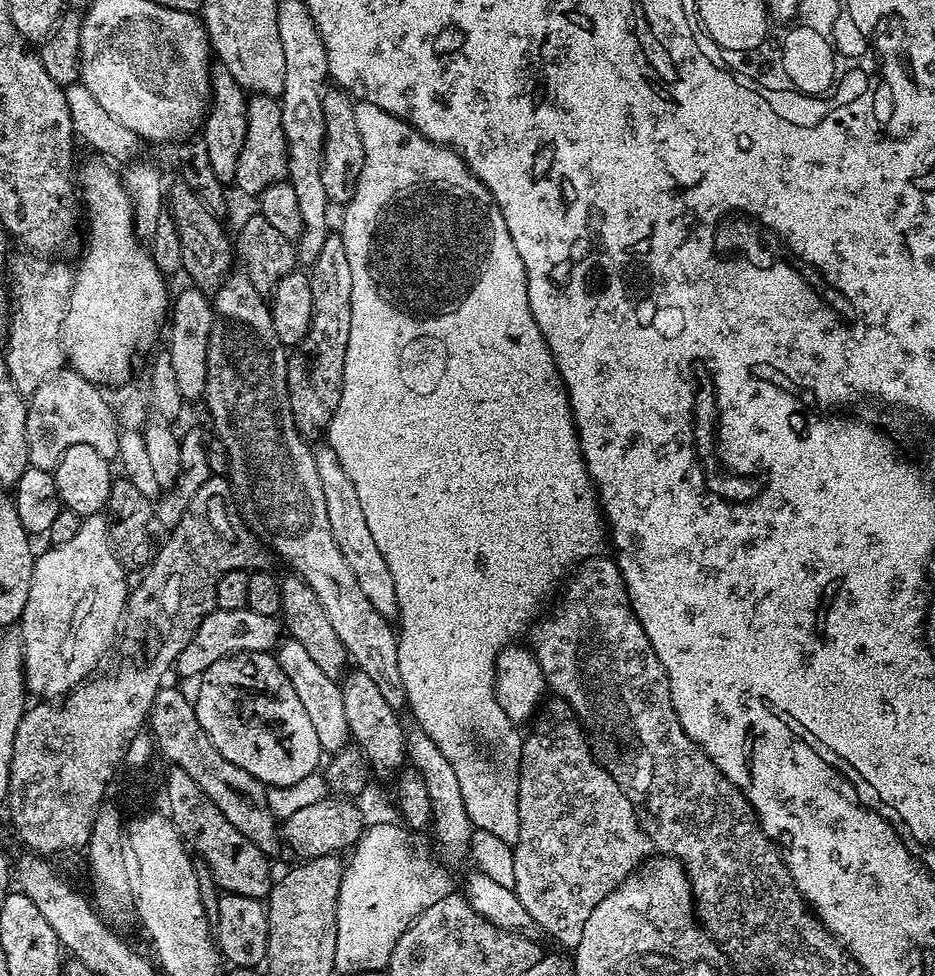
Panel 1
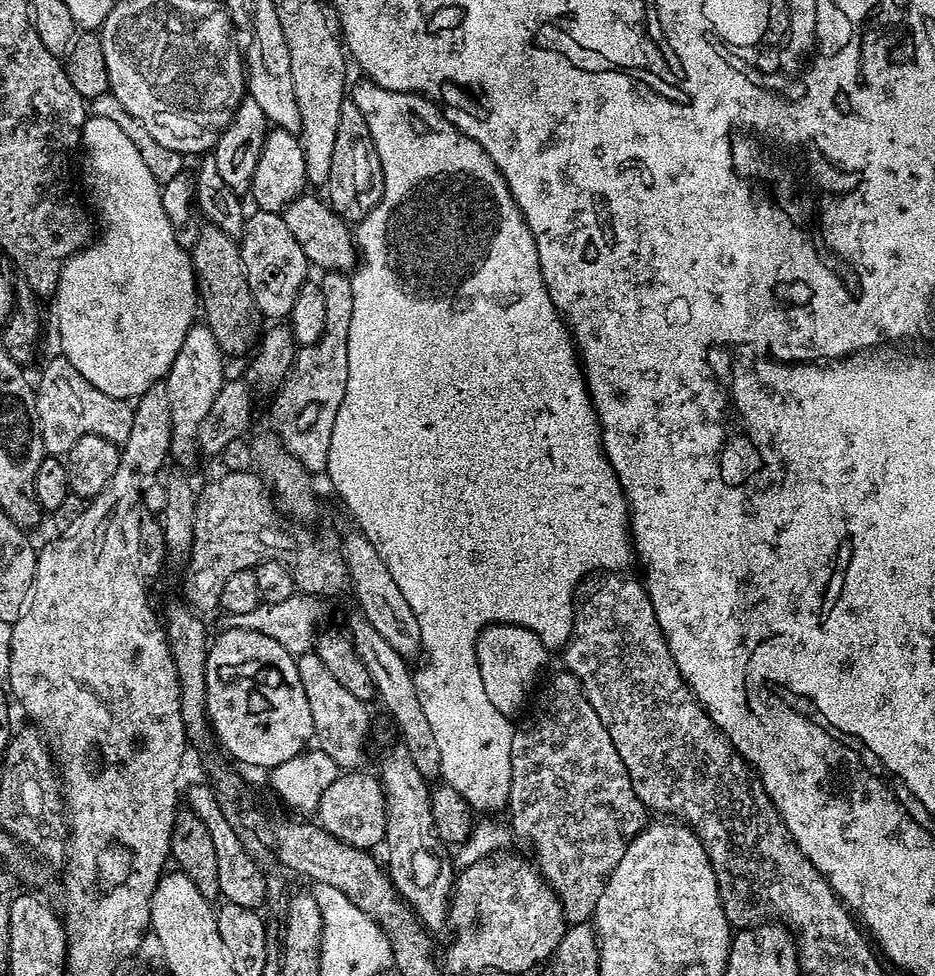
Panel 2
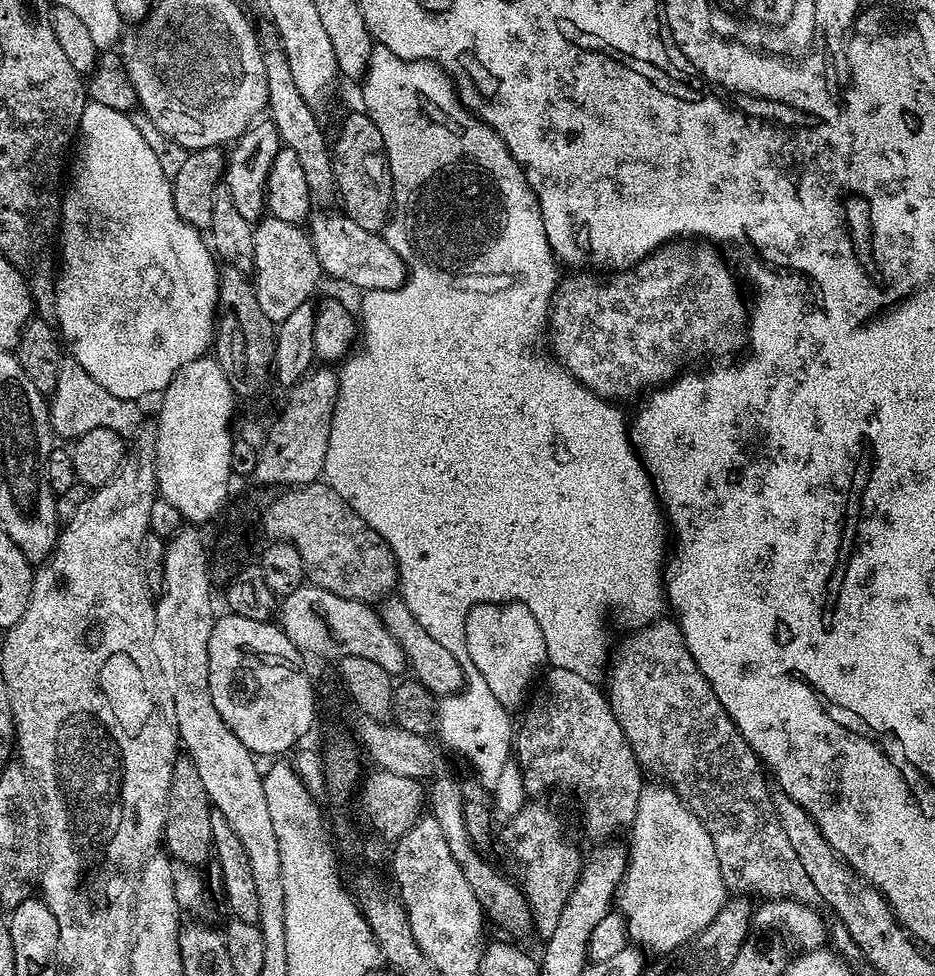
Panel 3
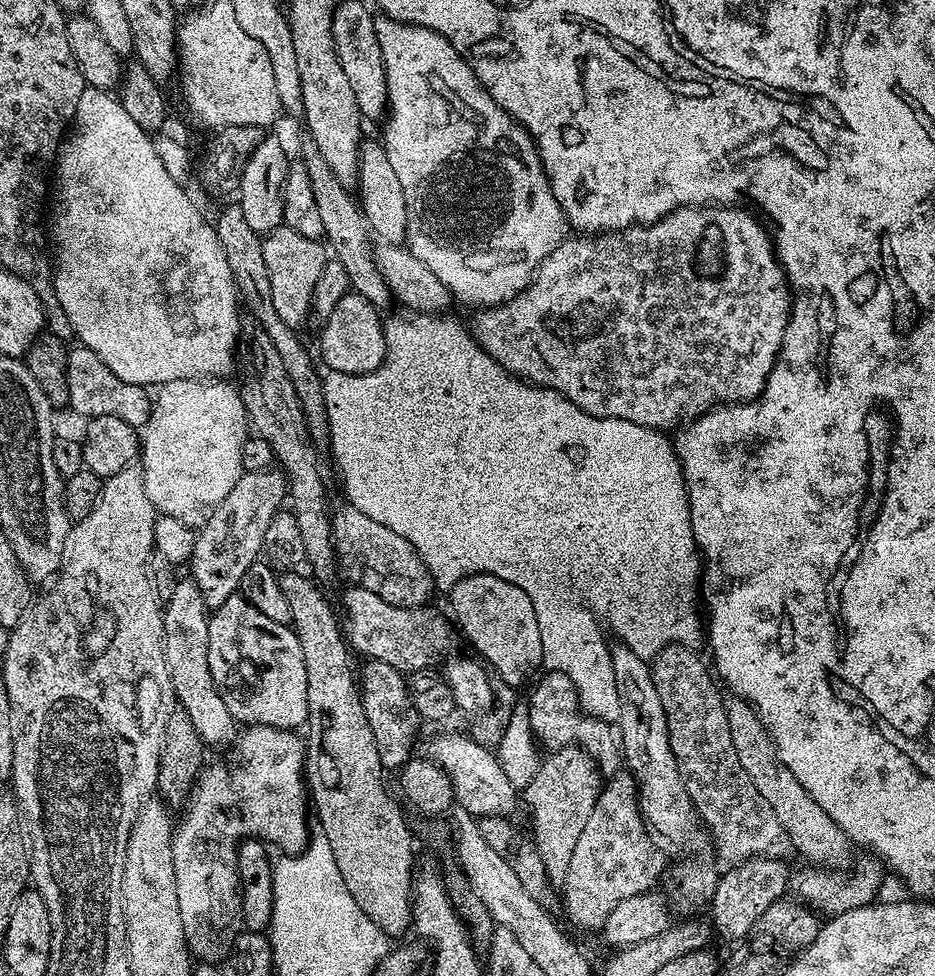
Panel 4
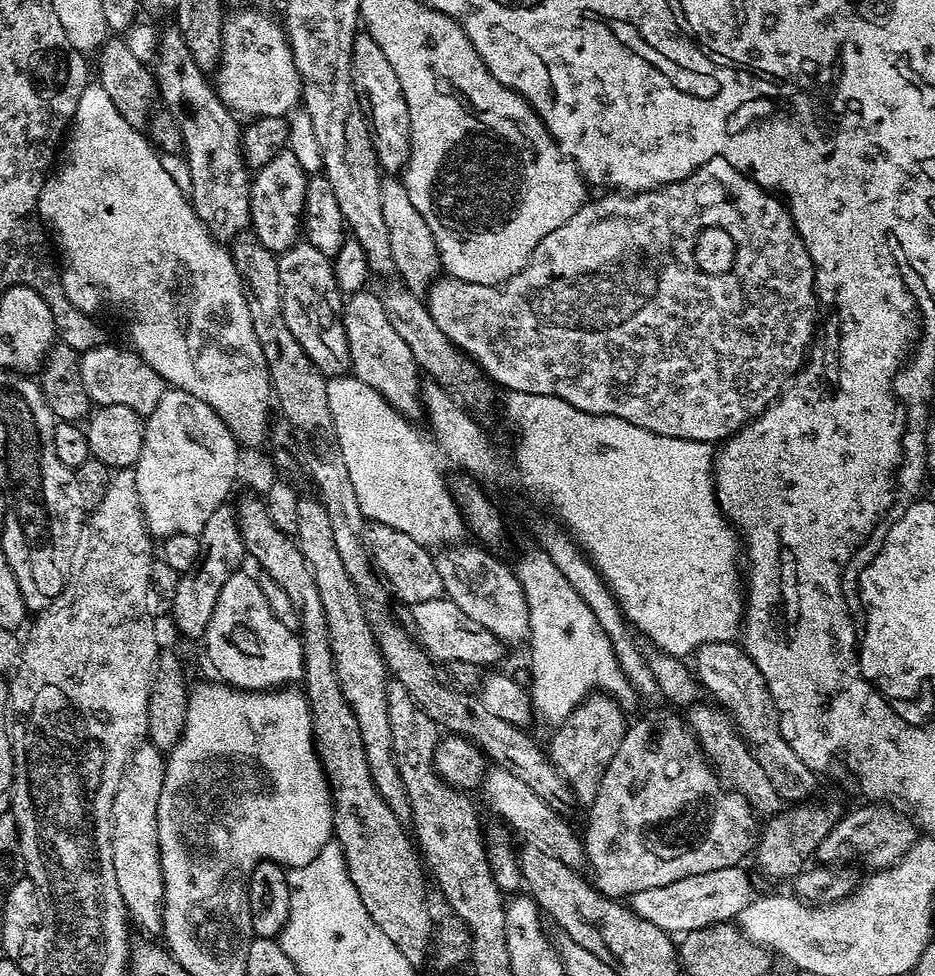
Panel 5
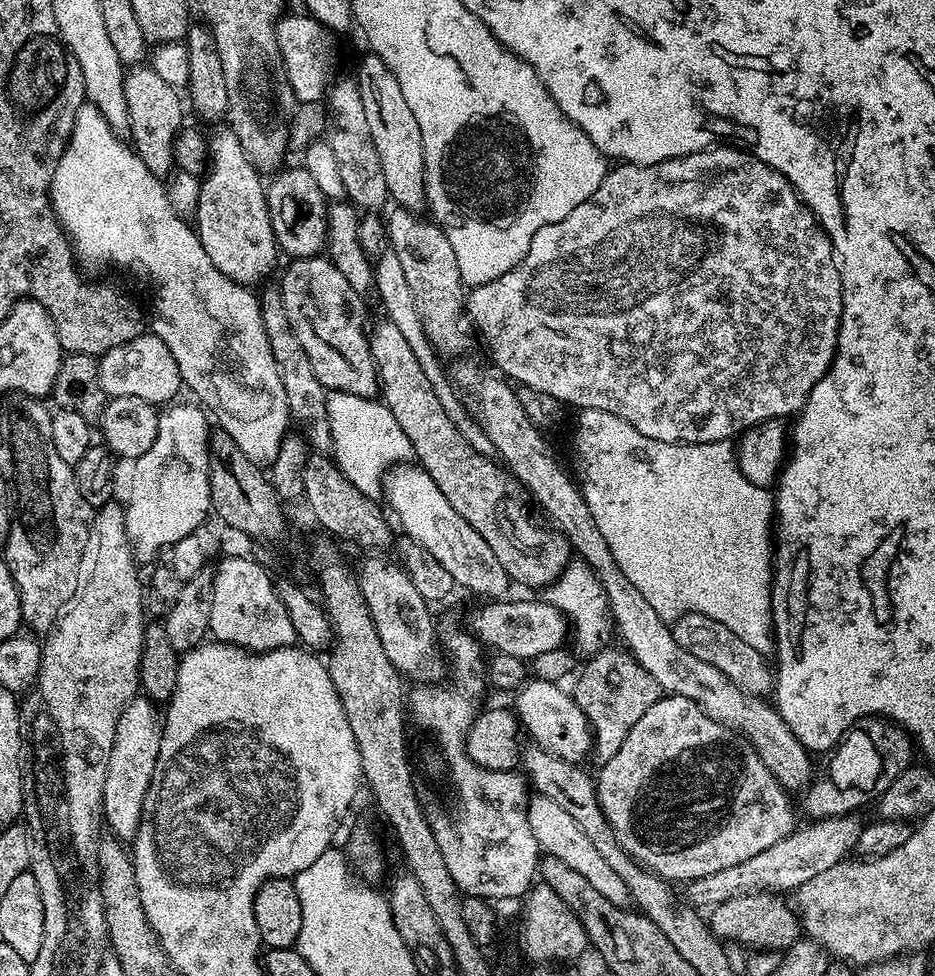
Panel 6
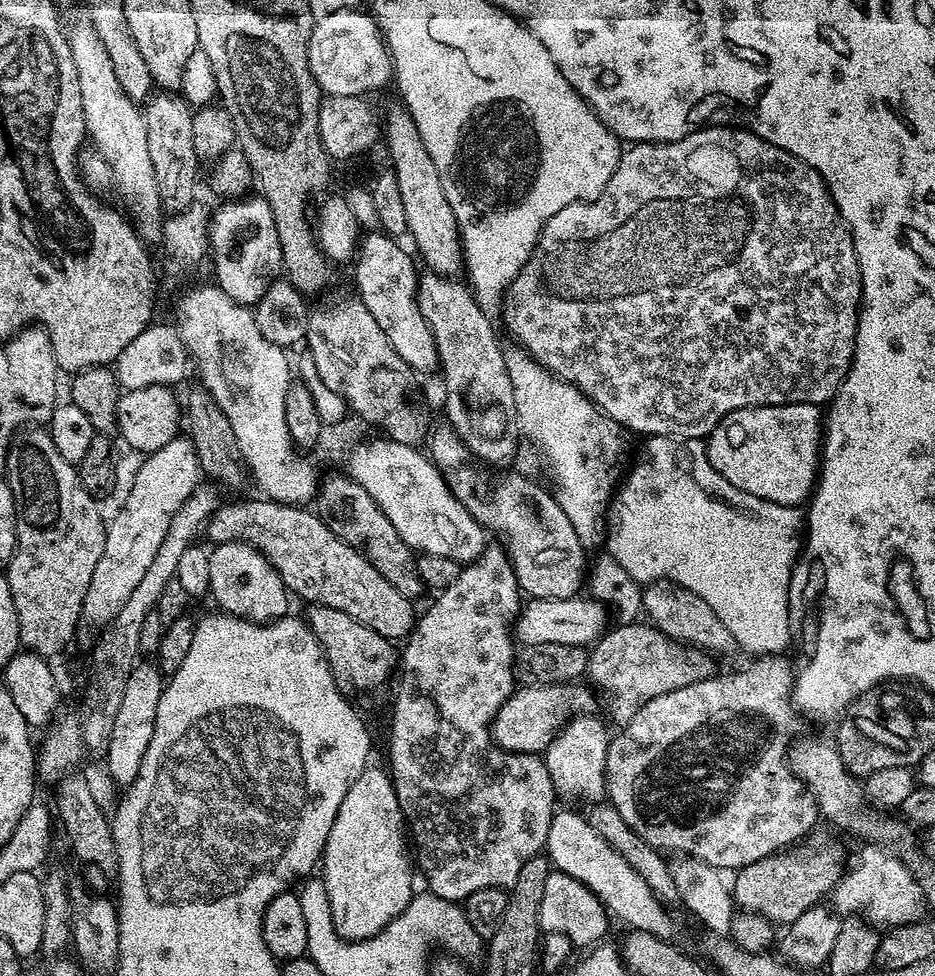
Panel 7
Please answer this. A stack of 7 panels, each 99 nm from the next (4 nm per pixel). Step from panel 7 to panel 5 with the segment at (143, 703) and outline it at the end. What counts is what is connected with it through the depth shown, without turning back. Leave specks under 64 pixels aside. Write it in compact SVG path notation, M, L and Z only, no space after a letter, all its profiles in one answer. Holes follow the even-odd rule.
M144 742L132 753L124 777L114 794L112 807L112 849L114 850L114 878L118 878L118 890L131 923L141 928L141 933L156 938L164 931L164 879L158 850L158 798L162 794L164 762L166 756L151 742Z

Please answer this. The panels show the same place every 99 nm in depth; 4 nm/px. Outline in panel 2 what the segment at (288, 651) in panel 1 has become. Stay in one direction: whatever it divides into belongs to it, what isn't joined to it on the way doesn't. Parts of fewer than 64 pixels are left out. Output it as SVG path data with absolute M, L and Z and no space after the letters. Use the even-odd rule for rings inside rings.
M313 650L296 657L296 665L298 666L298 678L302 678L302 690L306 690L306 702L310 702L310 718L314 718L315 743L318 748L330 756L337 764L340 770L356 770L361 767L360 764L364 760L364 742L369 739L370 729L370 712L367 712L365 701L354 698L354 694L350 694L350 690L346 690L346 686L341 686L332 675L330 670L326 670L326 666L322 666L322 658L318 658L318 654Z

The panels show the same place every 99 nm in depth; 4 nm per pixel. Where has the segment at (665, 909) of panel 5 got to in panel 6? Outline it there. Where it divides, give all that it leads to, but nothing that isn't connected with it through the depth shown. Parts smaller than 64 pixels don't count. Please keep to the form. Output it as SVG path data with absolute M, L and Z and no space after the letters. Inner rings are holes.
M852 814L831 816L825 820L808 822L805 828L797 827L786 838L782 838L782 842L774 842L774 846L762 850L762 854L754 854L754 858L746 858L746 862L738 862L738 866L730 866L730 870L718 870L718 874L691 881L687 885L687 903L700 910L711 910L717 904L725 904L730 898L754 892L795 893L804 882L809 882L822 870L845 859L855 849L862 829L861 822L856 819Z

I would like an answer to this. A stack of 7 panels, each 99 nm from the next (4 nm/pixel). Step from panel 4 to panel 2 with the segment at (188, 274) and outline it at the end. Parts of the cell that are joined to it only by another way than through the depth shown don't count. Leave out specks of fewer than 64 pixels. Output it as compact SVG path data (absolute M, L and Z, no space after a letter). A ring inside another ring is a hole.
M89 115L84 121L80 142L83 151L88 151L88 157L84 160L84 184L88 187L89 194L92 195L93 209L91 208L91 211L94 213L94 220L98 225L98 235L91 243L62 262L64 264L60 270L54 294L54 310L60 340L59 351L96 389L101 390L104 394L109 394L115 400L131 401L145 393L150 386L167 377L169 368L173 365L174 358L177 357L186 334L196 320L194 317L194 310L196 311L198 304L196 276L192 273L192 261L189 253L176 241L170 220L166 218L166 212L162 210L162 198L160 197L162 186L156 181L154 174L150 174L146 162L142 162L142 156L138 154L138 148L134 146L134 142L130 142L130 138L126 138L126 134L122 134L122 128L115 125L114 122L110 122L110 118Z

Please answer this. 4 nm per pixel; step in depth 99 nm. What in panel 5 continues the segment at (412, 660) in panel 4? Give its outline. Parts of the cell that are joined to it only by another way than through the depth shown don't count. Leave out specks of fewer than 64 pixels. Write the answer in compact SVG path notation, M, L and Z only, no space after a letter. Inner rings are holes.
M441 598L413 604L410 612L412 612L411 631L414 633L419 647L423 648L433 661L444 660L443 662L448 664L472 662L490 666L490 664L498 663L504 656L504 651L506 651L504 641L498 639L494 634L490 634L490 630L486 630L478 622L474 622L474 618L462 614L462 610L458 610L458 606L454 606L454 602L450 599Z

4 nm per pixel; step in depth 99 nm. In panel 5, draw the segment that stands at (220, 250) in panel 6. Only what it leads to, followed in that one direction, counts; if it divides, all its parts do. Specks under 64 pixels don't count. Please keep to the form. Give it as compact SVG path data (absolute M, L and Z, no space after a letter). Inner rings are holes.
M168 26L164 33L159 33L158 48L159 52L154 61L156 90L163 107L180 123L184 139L182 152L190 166L190 178L192 179L190 193L192 208L217 240L231 242L245 235L252 222L250 218L250 169L242 151L242 124L239 124L241 121L216 95L215 87L198 66L198 62L194 62L182 34L176 27Z

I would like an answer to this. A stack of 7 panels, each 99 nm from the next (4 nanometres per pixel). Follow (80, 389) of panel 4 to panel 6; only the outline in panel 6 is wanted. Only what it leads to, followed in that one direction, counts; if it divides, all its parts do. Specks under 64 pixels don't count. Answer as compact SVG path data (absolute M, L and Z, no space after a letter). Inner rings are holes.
M145 334L134 338L130 342L122 342L122 346L114 346L114 350L110 350L99 357L99 361L98 382L102 382L102 390L109 398L113 396L118 398L142 398L142 402L164 406L175 401L179 397L176 395L182 392L178 362L174 362L174 354L170 354L170 350L166 350L166 342L162 342L157 336Z

